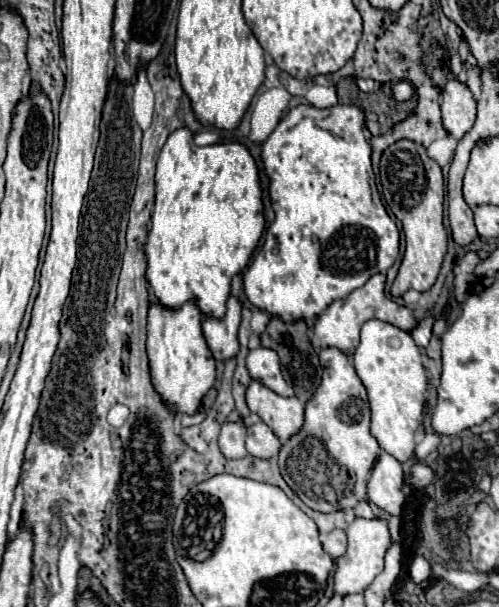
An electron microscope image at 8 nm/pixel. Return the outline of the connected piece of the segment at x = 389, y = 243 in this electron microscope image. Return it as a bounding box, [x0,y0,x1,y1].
[242,104,400,322]

